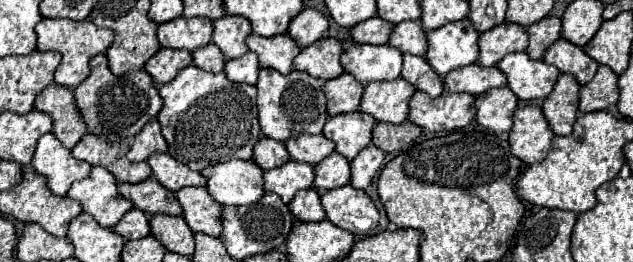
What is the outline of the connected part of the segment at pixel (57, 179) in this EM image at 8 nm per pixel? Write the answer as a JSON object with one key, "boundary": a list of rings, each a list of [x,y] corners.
{"boundary":[[[52,133],[38,139],[36,153],[32,159],[32,167],[38,175],[46,179],[48,189],[54,195],[66,195],[74,181],[82,181],[90,173],[90,165],[84,161],[76,161],[68,149],[52,137]]]}

